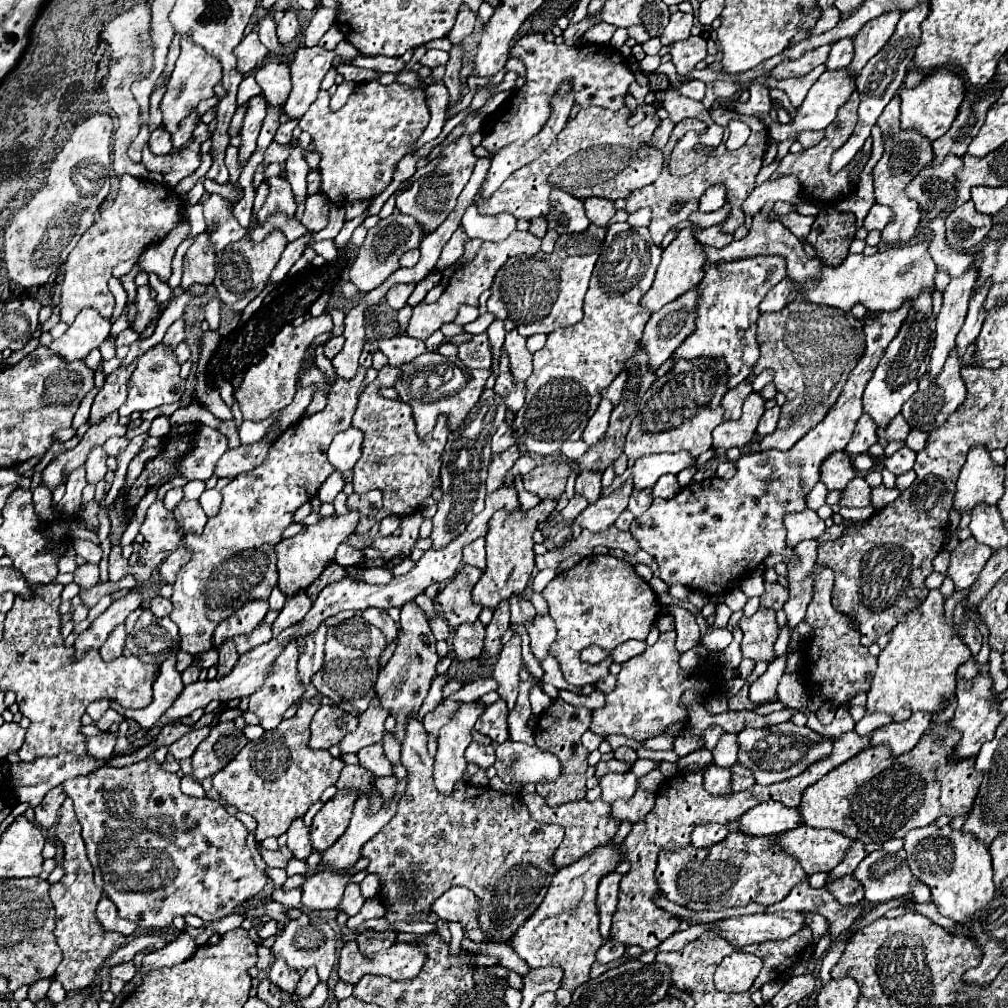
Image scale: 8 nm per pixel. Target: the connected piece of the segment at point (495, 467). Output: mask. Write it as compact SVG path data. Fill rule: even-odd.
M516 445L502 451L500 457L494 457L494 461L490 463L490 469L488 469L488 481L486 481L488 491L500 489L504 485L504 477L508 475L512 465L518 461L518 457L520 457L520 453L518 453Z

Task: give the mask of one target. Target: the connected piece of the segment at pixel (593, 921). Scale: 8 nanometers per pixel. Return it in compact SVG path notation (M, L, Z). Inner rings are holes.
M608 843L602 849L582 857L574 865L558 869L540 907L506 941L530 967L552 965L564 969L562 987L566 991L574 991L578 985L588 981L590 967L596 959L594 955L604 943L598 933L596 885L604 875L614 871L620 861L622 859L618 857L618 847L612 847L612 843Z

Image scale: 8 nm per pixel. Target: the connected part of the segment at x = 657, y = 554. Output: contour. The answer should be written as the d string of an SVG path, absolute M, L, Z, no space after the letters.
M904 305L894 313L880 313L876 321L864 323L864 357L848 375L838 401L824 421L812 427L792 449L768 449L742 455L736 461L736 475L732 479L712 477L700 483L690 483L672 499L654 499L652 505L634 519L630 531L640 541L640 547L658 561L662 581L668 585L682 583L690 591L716 599L738 589L766 557L774 553L788 559L796 557L796 549L786 545L784 515L804 511L808 507L806 497L820 481L822 461L830 453L846 449L862 415L862 393L866 381L882 359L888 343L896 337L908 309L910 305Z

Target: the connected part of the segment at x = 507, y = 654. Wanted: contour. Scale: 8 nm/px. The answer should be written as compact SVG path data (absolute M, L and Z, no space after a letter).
M514 635L504 649L500 651L496 663L492 665L490 679L498 683L498 693L500 697L508 703L508 709L514 709L516 697L518 697L518 683L520 683L520 665L522 665L522 655L520 655L520 635Z

